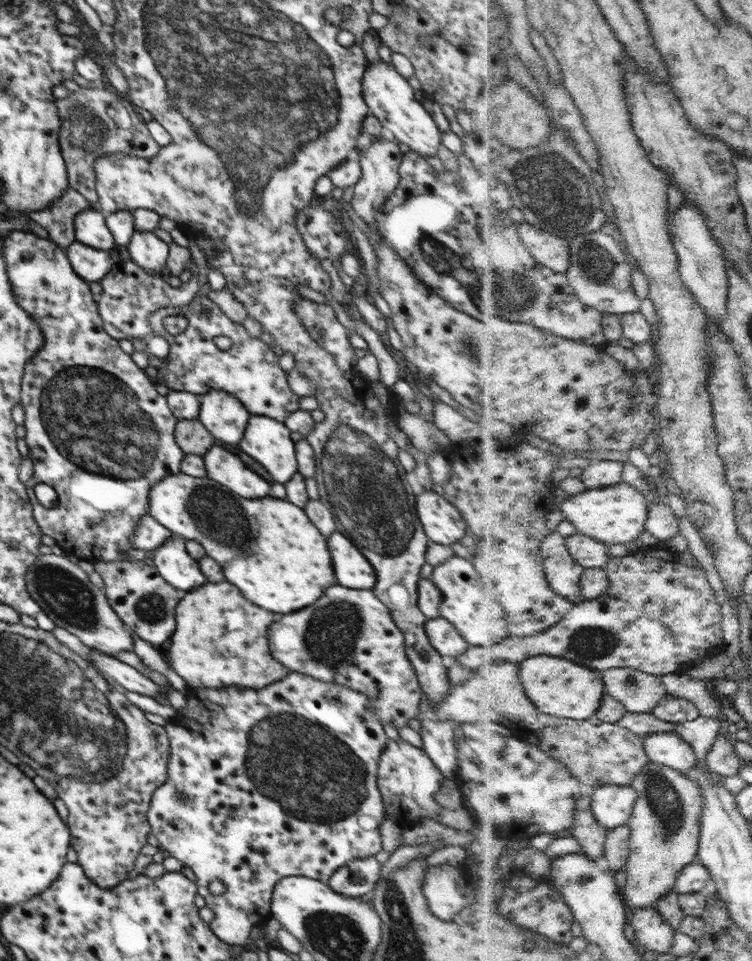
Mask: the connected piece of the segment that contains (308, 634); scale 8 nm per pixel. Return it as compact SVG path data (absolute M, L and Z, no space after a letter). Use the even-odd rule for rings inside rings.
M330 586L314 606L286 614L270 624L270 652L274 660L291 672L342 684L366 695L378 721L397 729L415 718L422 700L417 674L405 650L404 633L372 589Z

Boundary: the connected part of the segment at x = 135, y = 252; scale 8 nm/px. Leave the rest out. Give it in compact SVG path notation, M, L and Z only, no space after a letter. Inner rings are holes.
M152 231L135 232L126 246L131 261L144 272L162 272L168 258L168 244Z

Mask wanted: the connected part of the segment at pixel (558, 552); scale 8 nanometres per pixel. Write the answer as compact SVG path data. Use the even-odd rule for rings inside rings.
M554 531L545 538L541 550L545 557L546 572L554 590L576 603L581 602L583 598L582 579L586 568L574 558L568 538Z

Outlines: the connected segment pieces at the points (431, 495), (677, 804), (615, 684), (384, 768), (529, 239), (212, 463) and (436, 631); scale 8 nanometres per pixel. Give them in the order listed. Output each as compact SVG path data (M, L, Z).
M435 491L417 495L417 515L430 541L451 546L468 534L460 511Z
M650 762L631 784L639 792L629 826L634 831L627 885L622 889L625 902L634 912L658 907L661 896L677 888L684 870L699 860L702 817L706 799L698 781L670 766Z
M632 667L602 672L608 694L622 701L629 712L654 713L669 696L662 677Z
M399 739L388 740L379 760L377 787L382 795L385 812L394 817L403 830L419 824L424 819L438 821L442 805L436 802L434 794L440 790L444 776L428 758L424 750Z
M520 218L520 235L524 245L542 265L561 274L568 274L573 266L573 248L566 239L542 230Z
M212 446L212 450L208 450L204 456L204 462L208 478L228 486L242 498L264 498L270 494L270 484L266 480L246 468L238 456L226 452L220 446Z
M445 618L427 619L425 631L430 644L441 654L442 658L451 661L464 654L470 645L462 638L458 629Z

